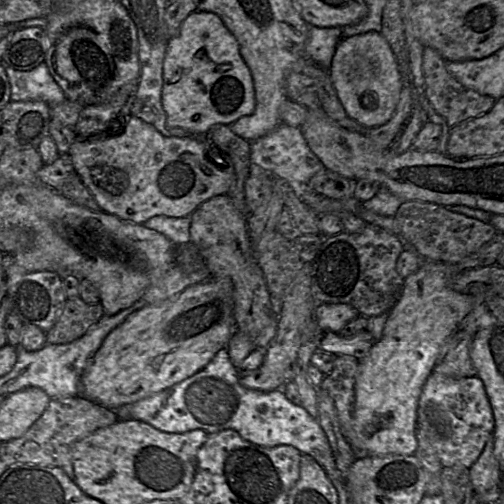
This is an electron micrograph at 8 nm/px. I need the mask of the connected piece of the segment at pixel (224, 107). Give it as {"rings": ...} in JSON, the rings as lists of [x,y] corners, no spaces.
{"rings":[[[196,10],[169,39],[163,62],[161,102],[168,124],[193,135],[204,135],[213,125],[229,125],[254,111],[250,69],[241,56],[236,38],[218,15]]]}

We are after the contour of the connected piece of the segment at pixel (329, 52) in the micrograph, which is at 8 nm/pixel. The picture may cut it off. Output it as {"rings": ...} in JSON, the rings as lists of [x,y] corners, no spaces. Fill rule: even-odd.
{"rings":[[[309,26],[306,55],[322,68],[329,70],[336,47],[342,39],[340,27]]]}

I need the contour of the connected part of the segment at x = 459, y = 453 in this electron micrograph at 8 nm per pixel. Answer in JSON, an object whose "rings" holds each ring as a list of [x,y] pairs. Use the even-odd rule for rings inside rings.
{"rings":[[[435,369],[432,371],[419,397],[417,428],[426,433],[443,468],[470,468],[481,455],[494,425],[493,410],[479,377],[453,378]]]}

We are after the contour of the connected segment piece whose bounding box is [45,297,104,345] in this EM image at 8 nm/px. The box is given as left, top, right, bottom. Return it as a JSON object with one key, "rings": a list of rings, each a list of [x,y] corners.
{"rings":[[[79,297],[67,298],[55,324],[45,332],[46,344],[67,344],[80,338],[103,315],[100,303],[87,304]]]}

